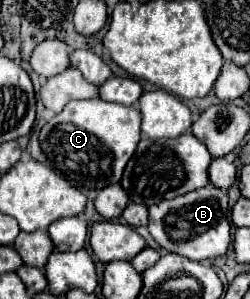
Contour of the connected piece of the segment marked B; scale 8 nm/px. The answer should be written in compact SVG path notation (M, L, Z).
M207 184L199 190L187 192L173 200L163 200L149 208L149 234L153 240L175 254L181 254L193 262L223 256L231 244L231 220L229 220L227 190Z

